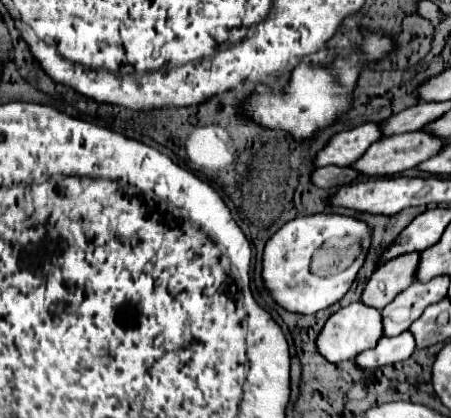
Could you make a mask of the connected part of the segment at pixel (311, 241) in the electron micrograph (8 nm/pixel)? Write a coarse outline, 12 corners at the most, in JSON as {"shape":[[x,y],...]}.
{"shape":[[315,213],[267,239],[263,287],[279,307],[313,315],[349,291],[367,253],[317,277],[317,245],[341,233],[369,241],[363,221]]}

